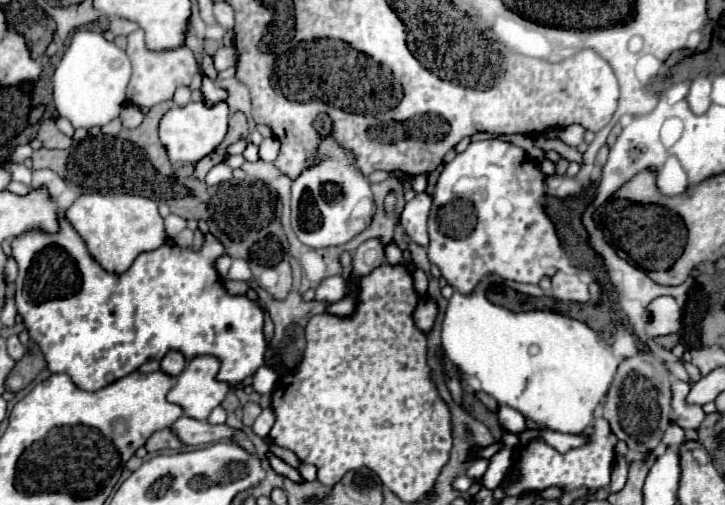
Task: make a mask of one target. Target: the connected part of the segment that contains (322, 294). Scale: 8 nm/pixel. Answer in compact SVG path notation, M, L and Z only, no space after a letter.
M334 275L334 277L324 279L318 285L318 289L316 289L316 299L318 301L324 301L324 303L340 301L344 295L346 295L346 283L344 283L344 279L340 275Z

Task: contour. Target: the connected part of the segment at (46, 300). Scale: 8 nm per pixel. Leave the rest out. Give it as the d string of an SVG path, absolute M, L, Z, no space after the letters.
M60 217L60 233L56 235L34 231L12 239L12 255L18 263L16 309L30 337L40 345L48 369L70 375L84 391L98 391L136 371L144 361L162 359L172 349L184 353L186 359L216 355L222 361L218 379L236 385L264 365L264 313L246 295L226 293L214 269L214 261L222 253L222 245L210 235L206 235L200 251L182 249L174 241L166 241L154 251L140 253L126 273L112 275L94 261L76 229Z

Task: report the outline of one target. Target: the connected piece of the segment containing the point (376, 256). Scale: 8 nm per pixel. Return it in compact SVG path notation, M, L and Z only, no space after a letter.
M364 241L354 253L354 283L374 267L384 263L384 245L380 241Z

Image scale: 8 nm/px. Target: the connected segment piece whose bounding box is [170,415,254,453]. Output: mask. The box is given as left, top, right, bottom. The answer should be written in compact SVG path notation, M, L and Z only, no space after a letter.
M182 415L170 429L176 433L176 437L184 445L206 445L206 443L216 443L228 437L234 443L242 445L246 451L254 453L254 445L246 439L246 435L242 431L230 429L228 425L210 425L208 421L198 421L198 419Z

